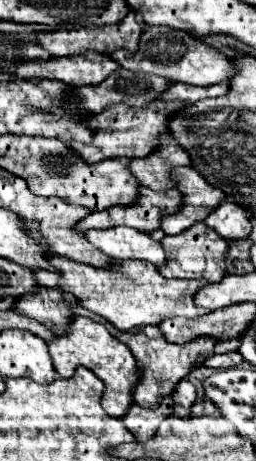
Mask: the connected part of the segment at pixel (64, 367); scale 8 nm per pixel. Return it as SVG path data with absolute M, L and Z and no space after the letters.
M74 315L72 321L66 325L66 333L56 335L48 343L48 351L52 357L54 369L60 377L70 377L78 365L84 365L94 375L98 375L98 379L102 379L102 383L106 383L100 401L102 401L102 409L108 415L118 417L118 415L122 415L122 411L126 411L126 403L132 403L130 387L134 385L134 379L138 379L134 357L130 355L130 349L124 343L120 343L118 339L114 339L102 323L96 323L90 317Z

